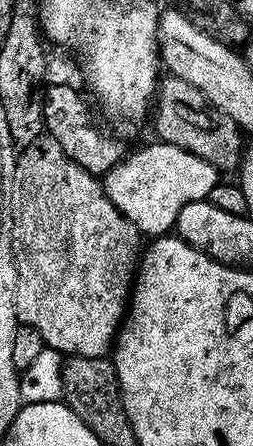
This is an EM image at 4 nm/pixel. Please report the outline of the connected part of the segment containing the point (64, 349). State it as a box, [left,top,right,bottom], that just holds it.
[17,136,145,358]

